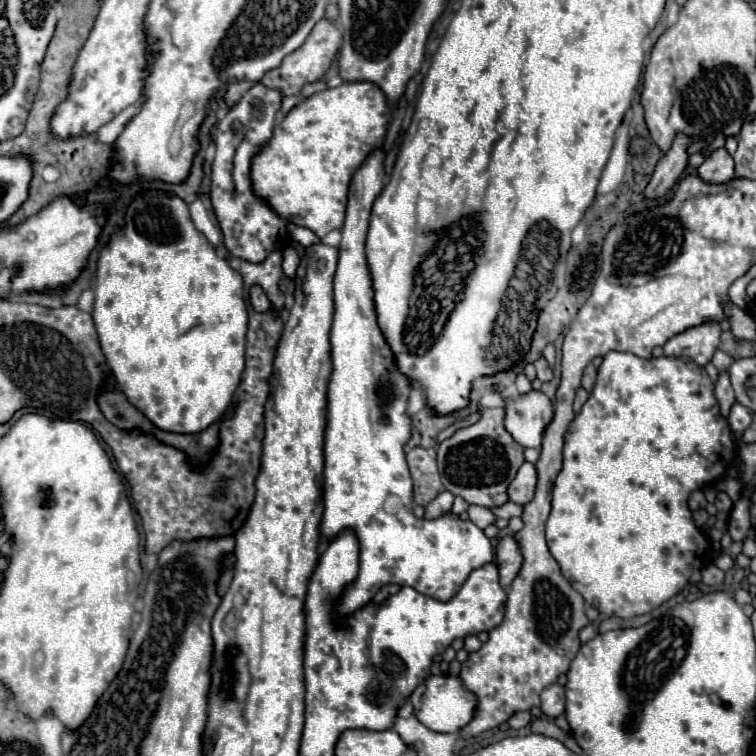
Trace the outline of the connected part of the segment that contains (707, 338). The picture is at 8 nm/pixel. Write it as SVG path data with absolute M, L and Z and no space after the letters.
M702 323L700 327L690 327L688 331L668 339L664 345L664 355L686 357L698 365L706 365L720 343L720 333L720 323Z

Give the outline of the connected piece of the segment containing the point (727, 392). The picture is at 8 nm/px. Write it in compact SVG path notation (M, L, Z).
M726 369L718 371L718 379L716 379L716 399L720 403L722 415L728 417L730 407L736 401L736 397L734 397L734 391L732 391L732 385L730 385L730 377L728 377L728 371Z

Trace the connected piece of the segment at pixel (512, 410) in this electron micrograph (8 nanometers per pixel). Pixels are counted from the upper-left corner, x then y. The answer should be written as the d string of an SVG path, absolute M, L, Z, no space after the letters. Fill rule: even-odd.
M528 391L516 399L506 399L504 429L522 447L540 447L542 433L550 423L554 409L542 391Z

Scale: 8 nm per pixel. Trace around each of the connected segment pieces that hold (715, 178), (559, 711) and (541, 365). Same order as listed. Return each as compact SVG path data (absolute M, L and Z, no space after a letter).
M720 147L696 169L696 173L706 183L728 183L734 179L732 157L724 147Z
M552 683L548 685L542 693L540 693L540 699L542 699L542 713L550 719L556 719L560 715L564 715L564 705L566 705L566 699L564 699L564 687L560 687L558 683Z
M538 357L534 361L534 367L536 367L536 373L538 373L540 381L550 381L552 379L552 369L550 369L550 365L548 365L548 361L544 357Z

